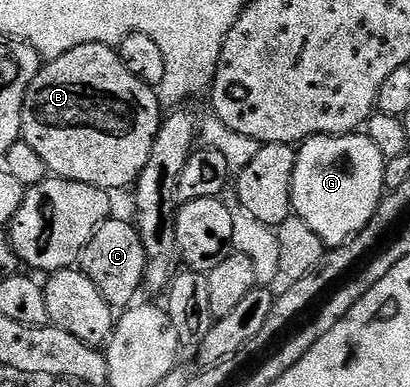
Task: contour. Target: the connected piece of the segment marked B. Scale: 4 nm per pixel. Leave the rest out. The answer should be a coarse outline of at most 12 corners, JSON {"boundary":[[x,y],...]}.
{"boundary":[[116,47],[29,84],[22,141],[54,177],[134,187],[161,121]]}

